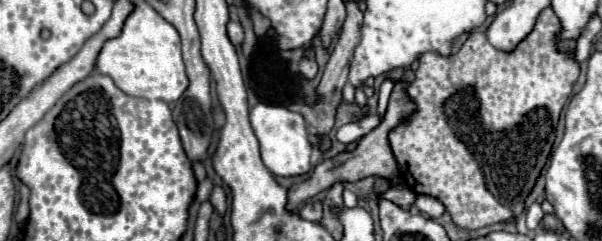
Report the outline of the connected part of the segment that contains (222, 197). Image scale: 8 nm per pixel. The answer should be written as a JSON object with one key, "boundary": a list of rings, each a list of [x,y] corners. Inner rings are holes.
{"boundary":[[[216,186],[216,188],[212,190],[210,202],[212,202],[212,206],[216,208],[218,214],[224,214],[224,212],[226,212],[226,194],[224,194],[224,190],[222,190],[220,186]]]}

